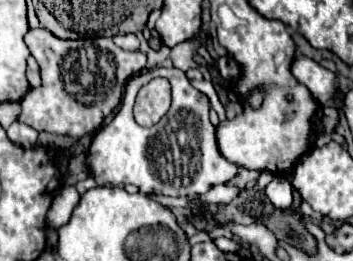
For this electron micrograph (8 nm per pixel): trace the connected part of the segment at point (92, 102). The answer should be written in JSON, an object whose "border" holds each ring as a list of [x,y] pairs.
{"border":[[[44,28],[30,30],[26,34],[26,46],[40,64],[42,86],[32,88],[24,96],[20,102],[22,114],[18,120],[38,132],[68,136],[84,136],[94,132],[120,104],[126,80],[138,74],[147,63],[145,54],[139,50],[122,50],[112,42],[112,38],[60,40]]]}

